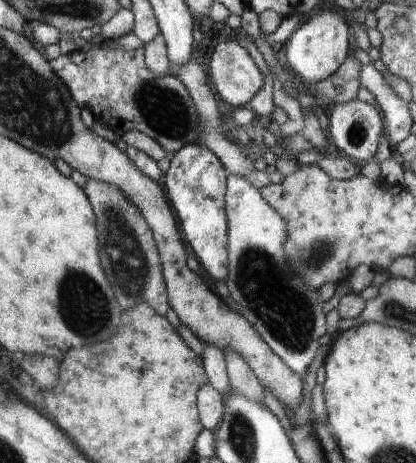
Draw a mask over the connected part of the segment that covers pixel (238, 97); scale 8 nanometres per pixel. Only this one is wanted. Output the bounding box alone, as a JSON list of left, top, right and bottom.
[209,41,264,108]

